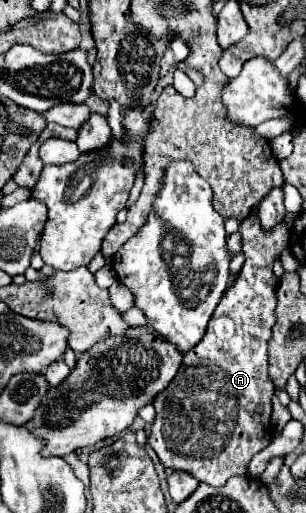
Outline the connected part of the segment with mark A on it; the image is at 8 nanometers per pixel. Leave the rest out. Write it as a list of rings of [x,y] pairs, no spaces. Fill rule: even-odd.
[[[250,214],[246,220],[240,222],[238,232],[242,236],[242,254],[246,262],[238,278],[224,292],[218,308],[214,310],[206,336],[190,352],[184,354],[184,362],[176,378],[168,384],[166,390],[162,390],[156,396],[154,400],[156,420],[152,424],[152,434],[148,438],[148,444],[152,446],[152,450],[158,454],[160,462],[166,468],[186,470],[200,482],[206,482],[216,488],[226,484],[226,480],[236,474],[246,474],[246,468],[252,456],[264,450],[272,440],[270,414],[272,414],[274,384],[268,376],[266,344],[270,340],[272,326],[276,322],[274,308],[276,308],[278,278],[272,274],[272,264],[276,256],[280,256],[282,250],[288,246],[288,226],[286,222],[282,222],[274,226],[270,232],[266,232],[258,224],[258,216]],[[208,390],[216,392],[218,396],[206,398]]]

